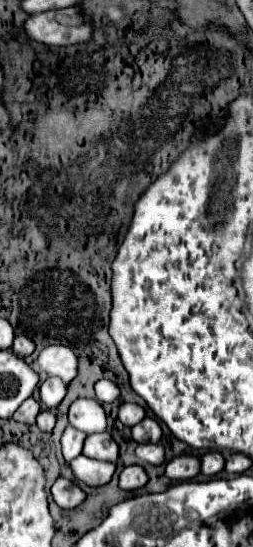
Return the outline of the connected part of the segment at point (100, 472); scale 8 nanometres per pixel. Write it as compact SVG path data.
M86 456L74 458L74 462L70 462L70 466L72 466L76 478L88 486L108 484L116 472L116 464L102 462L102 460L90 460Z

